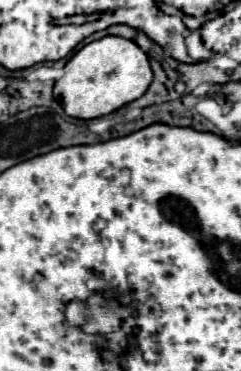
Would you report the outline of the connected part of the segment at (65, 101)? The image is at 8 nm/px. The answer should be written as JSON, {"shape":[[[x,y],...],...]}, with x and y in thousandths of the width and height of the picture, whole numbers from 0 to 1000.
{"shape":[[[436,97],[353,119],[261,183],[261,210],[228,221],[228,264],[295,318],[369,323],[461,307],[502,286],[593,259],[635,216],[610,146],[552,113],[502,97]]]}

